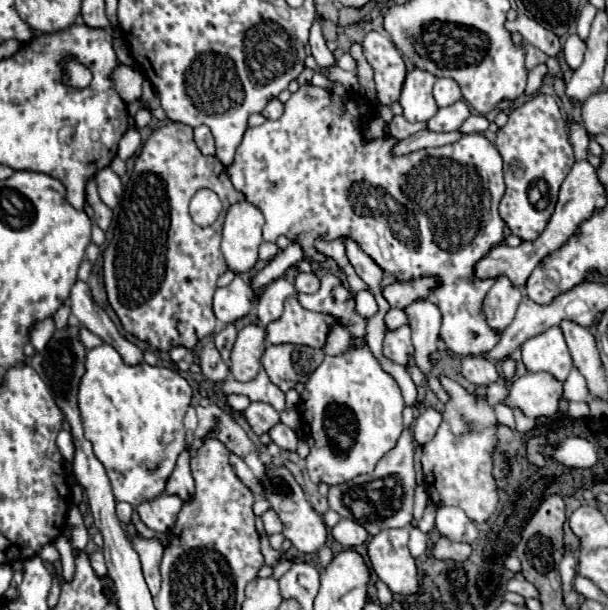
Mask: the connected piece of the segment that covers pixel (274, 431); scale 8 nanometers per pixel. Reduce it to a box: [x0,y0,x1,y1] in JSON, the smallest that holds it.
[269,423,297,449]

